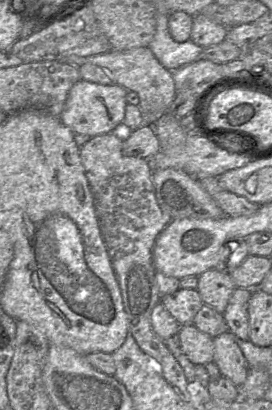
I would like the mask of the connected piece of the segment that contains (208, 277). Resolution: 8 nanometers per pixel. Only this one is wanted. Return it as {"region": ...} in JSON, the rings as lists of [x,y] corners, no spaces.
{"region":[[[209,269],[198,276],[197,291],[203,301],[219,313],[223,313],[235,284],[230,273]]]}

